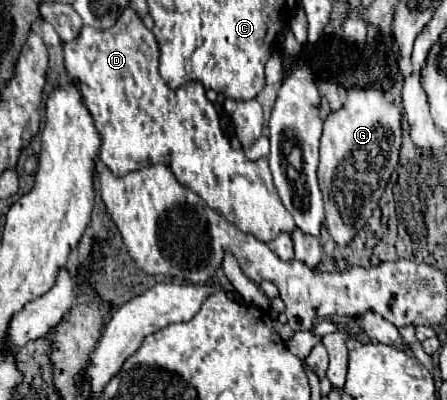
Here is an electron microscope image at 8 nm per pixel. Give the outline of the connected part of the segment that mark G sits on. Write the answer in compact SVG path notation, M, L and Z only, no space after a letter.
M353 88L347 90L347 100L341 110L331 112L329 118L323 124L323 134L321 134L321 150L319 150L319 186L323 192L325 200L325 216L327 216L327 230L335 244L347 246L353 236L357 234L359 228L367 222L371 216L373 208L377 206L377 200L381 192L385 190L391 172L395 170L397 158L399 158L399 148L401 148L401 112L399 108L381 92L381 90L361 90Z

